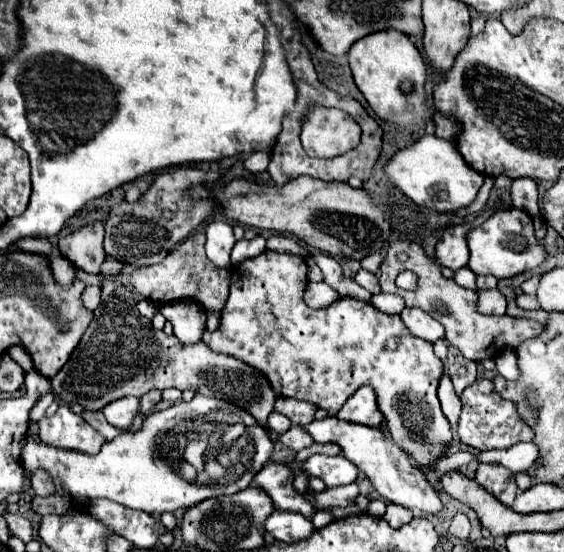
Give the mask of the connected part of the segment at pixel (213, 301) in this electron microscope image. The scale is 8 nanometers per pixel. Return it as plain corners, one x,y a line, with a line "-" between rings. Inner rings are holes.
197,231
197,233
189,235
187,239
183,239
159,265
135,269
125,283
131,289
135,301
147,299
157,305
167,305
167,303
175,303
179,299
193,299
199,305
203,305
207,313
213,313
215,317
219,317
221,309
229,297
231,269
211,265
211,261
207,261
203,245
205,245
205,233

